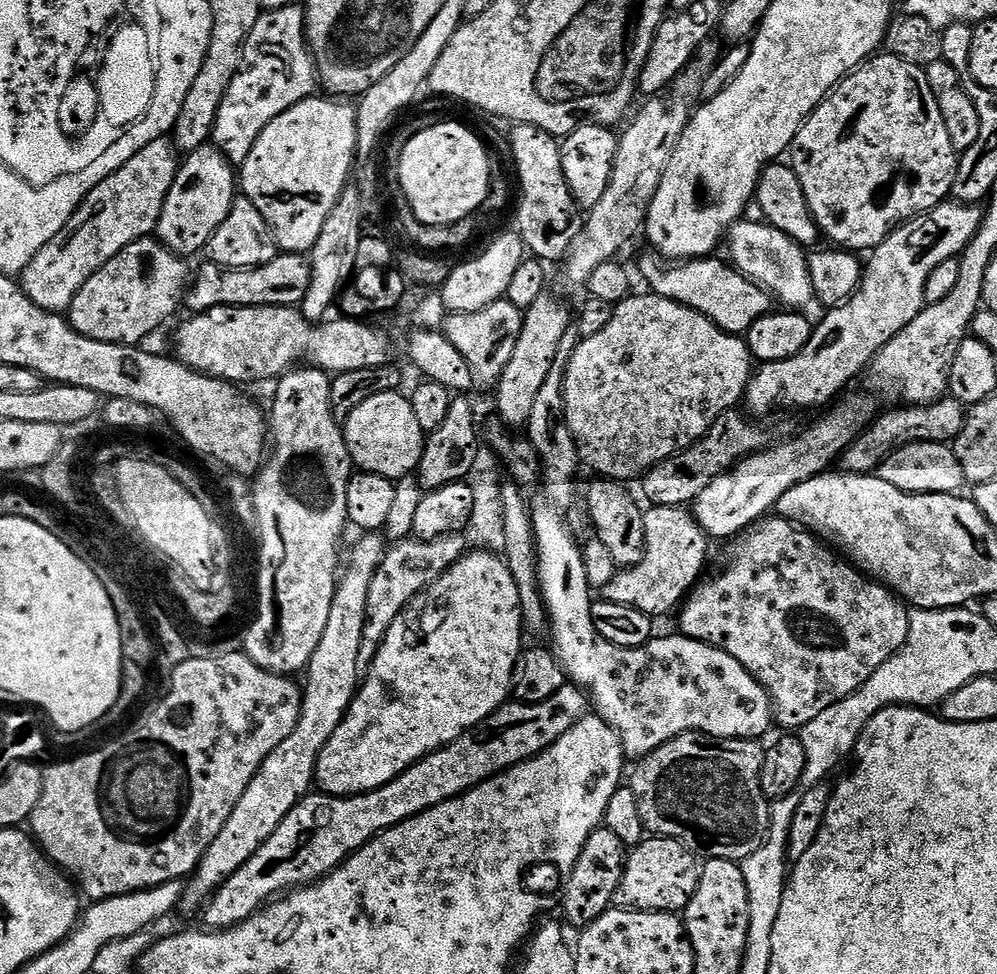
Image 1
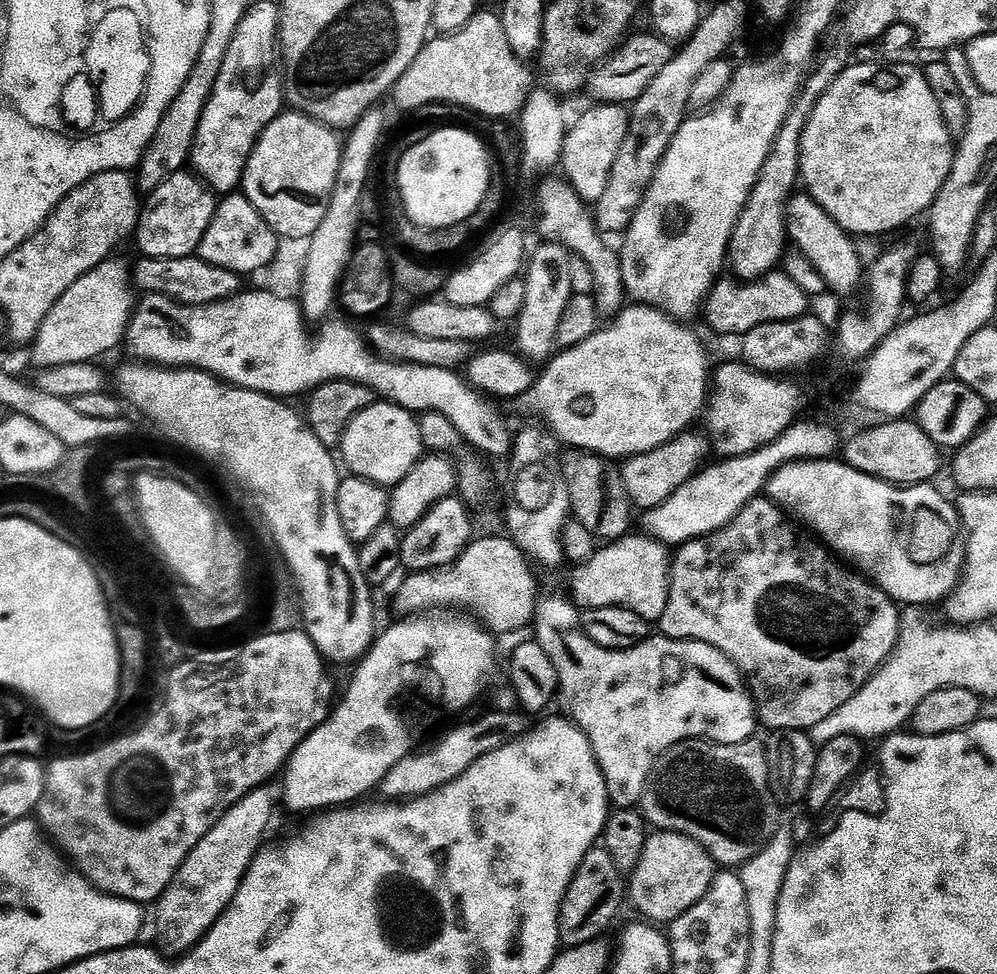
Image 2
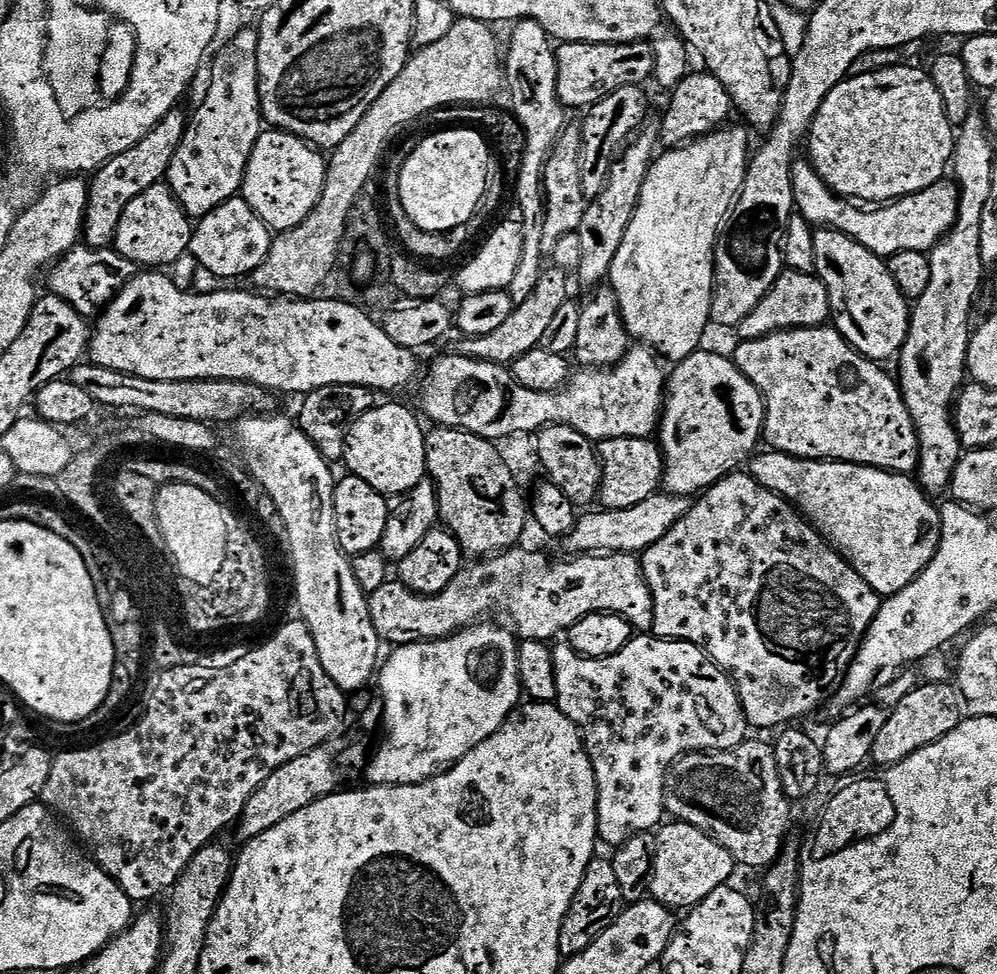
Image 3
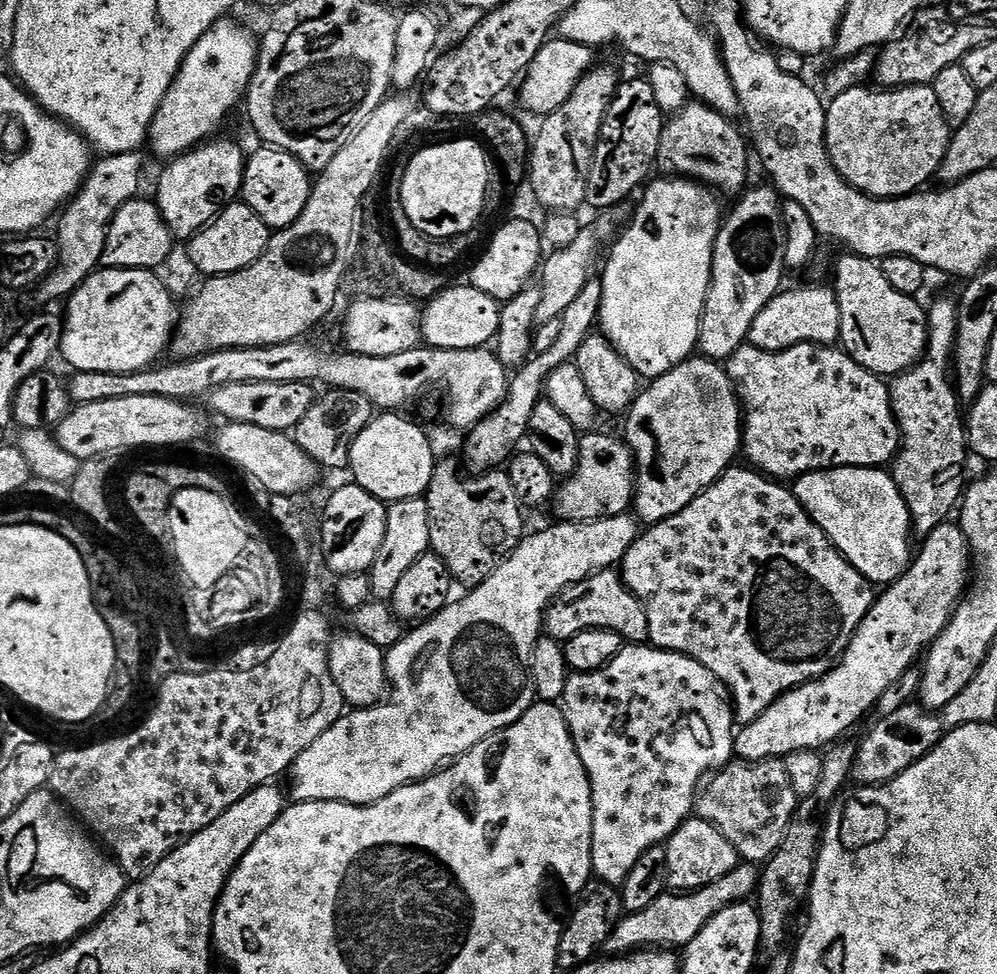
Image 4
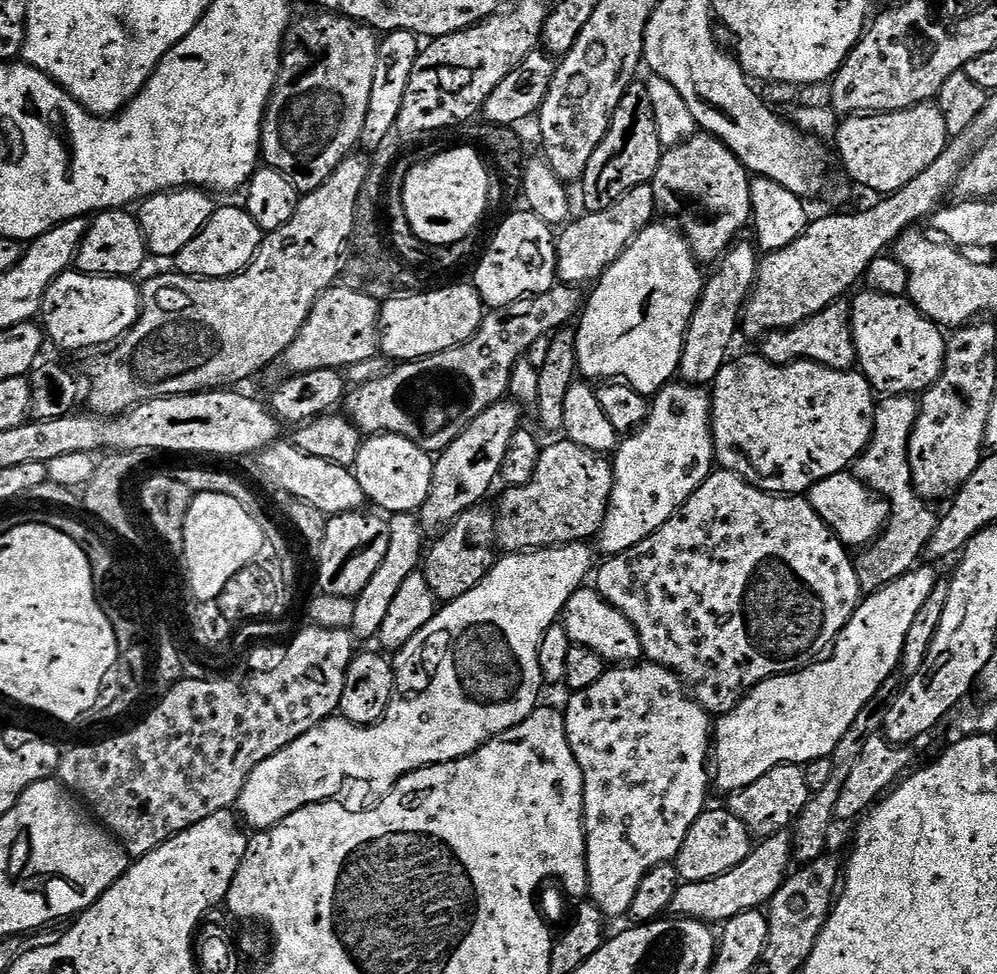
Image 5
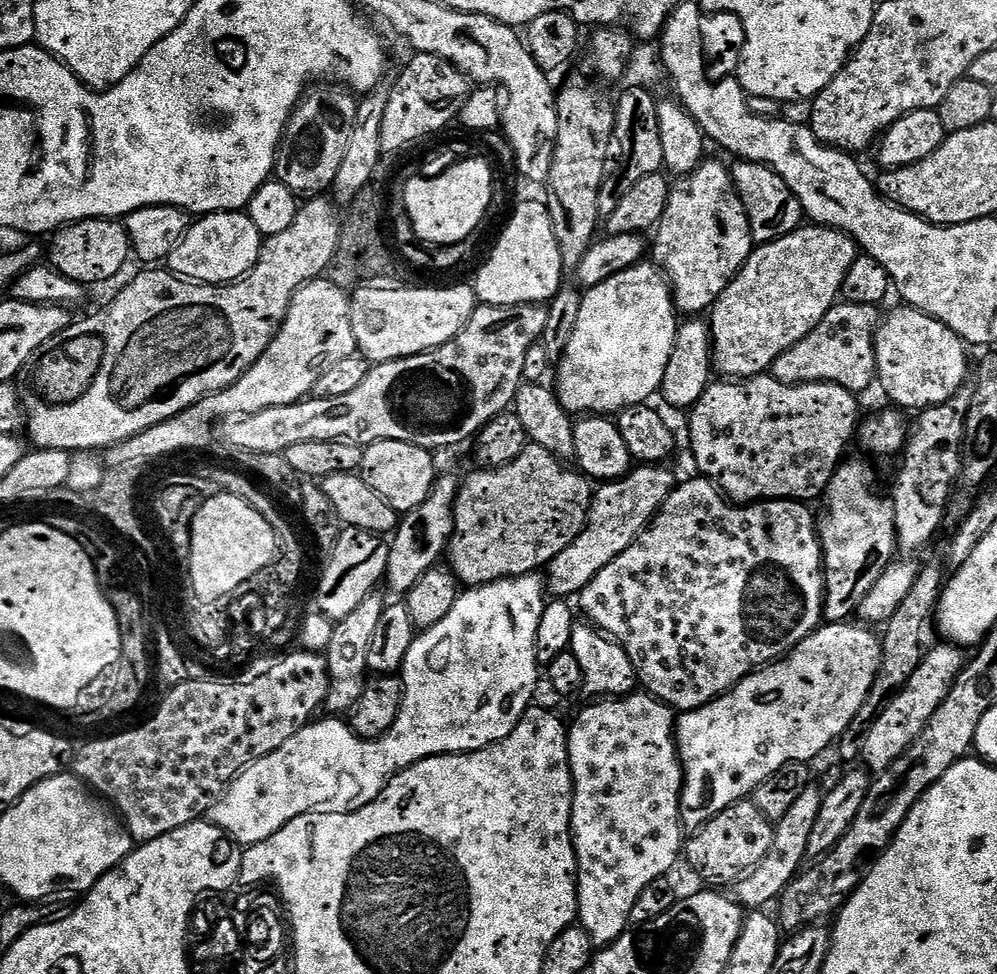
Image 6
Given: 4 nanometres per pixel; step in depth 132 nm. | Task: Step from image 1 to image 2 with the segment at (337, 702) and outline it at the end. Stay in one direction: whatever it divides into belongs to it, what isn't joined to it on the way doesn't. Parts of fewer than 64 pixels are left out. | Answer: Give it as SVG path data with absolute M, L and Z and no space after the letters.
M269 782L255 788L246 794L246 798L242 798L242 802L238 802L238 806L226 810L210 834L206 834L206 838L202 838L202 842L190 850L182 866L178 866L178 874L174 874L170 886L166 886L154 904L156 936L160 939L159 947L165 953L179 958L204 941L204 935L228 909L234 894L238 894L241 882L265 843L264 835L272 824L272 815L281 804L282 788L279 783Z

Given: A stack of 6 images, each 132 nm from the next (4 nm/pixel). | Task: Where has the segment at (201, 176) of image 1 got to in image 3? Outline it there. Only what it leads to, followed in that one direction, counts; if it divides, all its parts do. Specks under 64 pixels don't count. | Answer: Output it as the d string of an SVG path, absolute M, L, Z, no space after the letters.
M161 182L150 186L126 210L122 210L122 222L118 222L118 230L114 247L122 258L130 258L144 270L160 270L163 264L172 264L180 260L192 247L193 221L184 213L184 208L176 200L167 183Z

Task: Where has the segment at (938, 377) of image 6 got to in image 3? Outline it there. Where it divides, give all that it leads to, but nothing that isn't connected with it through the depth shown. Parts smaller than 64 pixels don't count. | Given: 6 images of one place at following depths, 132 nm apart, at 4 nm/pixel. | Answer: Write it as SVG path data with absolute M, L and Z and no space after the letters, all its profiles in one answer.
M822 228L813 231L815 275L826 286L830 306L830 316L834 321L837 332L843 334L844 339L852 345L855 352L861 352L866 359L885 362L899 357L900 348L908 337L908 322L910 319L910 302L898 290L894 278L890 274L887 263L881 257L875 256L866 246L851 240L846 234L835 232L833 228Z

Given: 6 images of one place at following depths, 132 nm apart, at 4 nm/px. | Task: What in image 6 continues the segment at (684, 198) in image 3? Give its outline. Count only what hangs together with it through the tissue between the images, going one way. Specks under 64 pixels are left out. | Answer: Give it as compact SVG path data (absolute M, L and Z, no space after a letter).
M648 263L630 266L583 293L578 322L554 372L556 397L568 413L619 414L636 404L649 403L653 399L651 396L659 393L666 362L670 362L670 350L674 350L678 313L667 275L657 265L656 269Z

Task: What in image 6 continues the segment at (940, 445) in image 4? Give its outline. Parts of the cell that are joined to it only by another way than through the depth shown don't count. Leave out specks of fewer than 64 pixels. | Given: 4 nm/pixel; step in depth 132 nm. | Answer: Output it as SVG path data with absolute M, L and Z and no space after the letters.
M845 459L830 482L824 488L822 503L824 513L818 516L820 548L824 552L824 620L848 622L859 613L862 598L870 594L870 586L882 578L882 574L897 559L896 507L887 495L872 492L876 484L876 472L864 460Z

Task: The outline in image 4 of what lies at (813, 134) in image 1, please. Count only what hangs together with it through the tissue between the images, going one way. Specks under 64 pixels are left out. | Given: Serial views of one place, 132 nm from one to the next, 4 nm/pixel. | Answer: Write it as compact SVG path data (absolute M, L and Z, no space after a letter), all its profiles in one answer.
M911 84L909 88L894 88L891 90L876 90L871 92L868 86L861 86L854 90L846 90L846 94L838 94L838 98L830 101L826 108L826 142L828 143L828 156L832 164L844 175L844 179L849 184L853 184L859 192L864 192L867 196L882 200L895 200L897 196L910 196L914 192L919 192L925 187L928 179L935 177L940 171L940 163L948 149L948 141L952 139L953 129L948 123L948 119L942 114L942 106L938 106L938 98L934 94L931 86L923 84Z

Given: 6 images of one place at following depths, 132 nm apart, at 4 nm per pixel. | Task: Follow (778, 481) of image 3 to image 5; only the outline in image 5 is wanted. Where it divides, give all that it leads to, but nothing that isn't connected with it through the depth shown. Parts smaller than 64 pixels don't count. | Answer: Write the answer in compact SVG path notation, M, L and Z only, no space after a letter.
M851 471L822 478L822 482L818 482L806 493L806 499L810 502L810 506L814 506L822 522L829 524L833 534L852 550L860 550L871 544L884 531L890 515L889 501L873 492Z

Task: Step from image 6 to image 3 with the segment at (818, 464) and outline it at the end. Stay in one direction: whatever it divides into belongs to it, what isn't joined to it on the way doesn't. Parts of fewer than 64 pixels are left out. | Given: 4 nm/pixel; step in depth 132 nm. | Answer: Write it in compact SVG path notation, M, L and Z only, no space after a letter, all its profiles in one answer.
M821 326L818 328L794 328L791 332L772 332L757 340L740 340L737 343L734 359L736 369L749 380L760 392L764 399L764 431L763 439L768 440L767 447L773 452L781 452L787 456L796 456L799 460L841 460L847 464L861 464L867 468L880 468L884 472L897 474L912 474L917 471L920 463L920 443L914 422L910 418L910 410L906 410L906 402L900 393L900 385L895 379L892 380L883 372L881 365L875 360L868 360L852 349L852 345L844 339L842 333L837 332L835 327Z

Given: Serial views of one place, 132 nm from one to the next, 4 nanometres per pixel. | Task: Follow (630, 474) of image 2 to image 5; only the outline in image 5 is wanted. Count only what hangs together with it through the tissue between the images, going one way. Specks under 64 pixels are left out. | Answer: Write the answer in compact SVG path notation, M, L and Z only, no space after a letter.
M560 438L557 444L545 443L530 482L508 488L500 500L499 547L511 554L591 541L608 513L614 486L612 465L607 455L586 450L567 438Z

